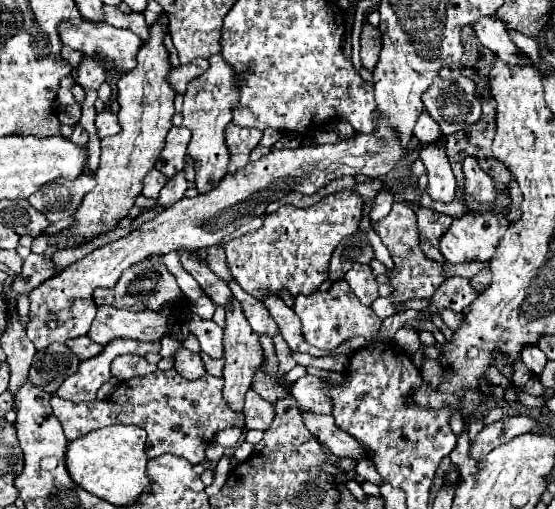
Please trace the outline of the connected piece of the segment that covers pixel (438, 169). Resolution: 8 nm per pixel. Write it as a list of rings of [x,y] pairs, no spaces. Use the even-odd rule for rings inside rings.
[[[440,136],[440,142],[430,142],[428,146],[422,146],[420,160],[426,166],[428,174],[428,194],[432,200],[452,202],[454,190],[456,190],[456,178],[452,174],[448,156],[446,156],[446,136]]]

